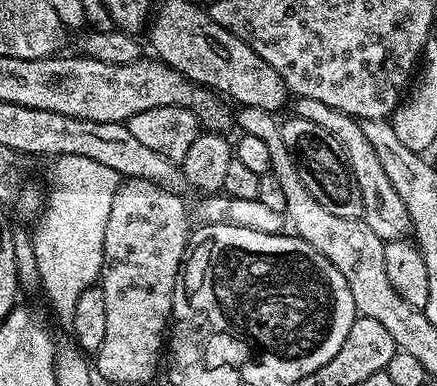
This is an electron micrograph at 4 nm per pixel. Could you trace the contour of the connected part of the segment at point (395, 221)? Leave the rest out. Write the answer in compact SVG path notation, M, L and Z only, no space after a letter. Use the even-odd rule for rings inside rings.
M298 98L296 102L292 104L292 107L294 106L292 114L296 118L315 121L315 125L327 129L327 133L331 133L331 137L335 137L335 141L339 141L343 145L349 168L359 185L359 193L365 206L363 216L365 224L373 230L375 237L386 241L406 238L411 231L407 205L403 201L403 197L399 197L399 193L395 193L395 185L391 185L391 181L387 181L387 173L383 173L383 165L379 165L379 155L375 153L375 149L371 149L371 141L367 141L361 123L339 109L331 109L331 105L323 105L323 101Z

